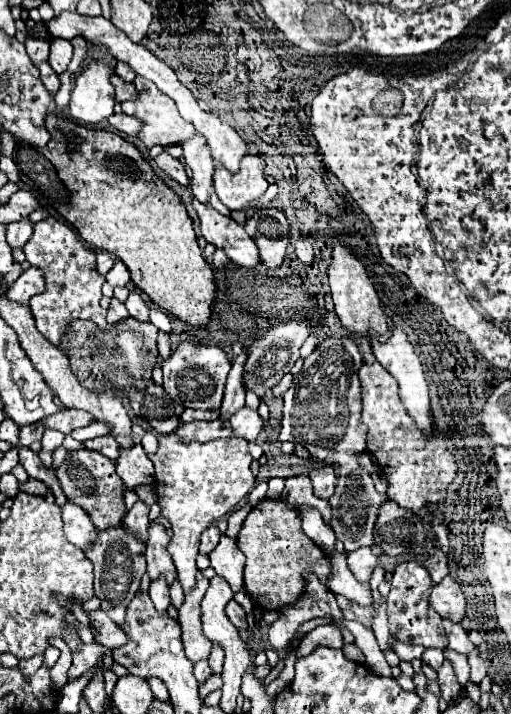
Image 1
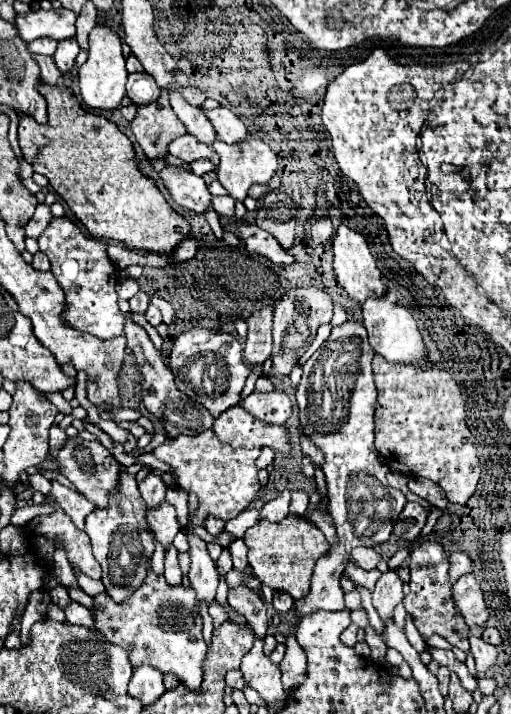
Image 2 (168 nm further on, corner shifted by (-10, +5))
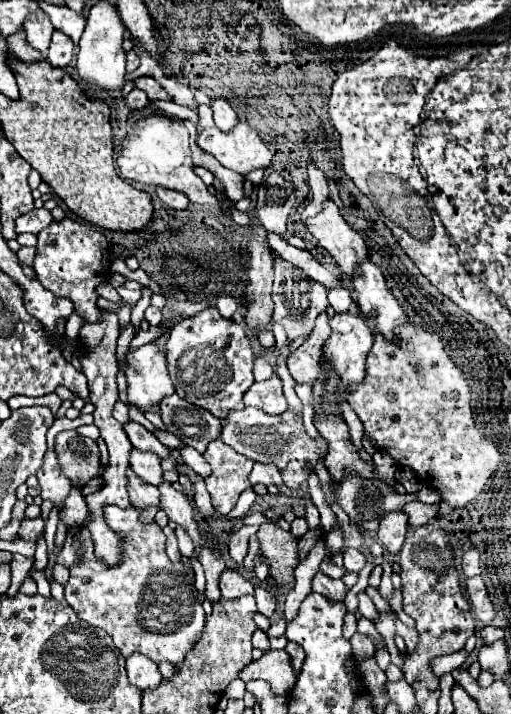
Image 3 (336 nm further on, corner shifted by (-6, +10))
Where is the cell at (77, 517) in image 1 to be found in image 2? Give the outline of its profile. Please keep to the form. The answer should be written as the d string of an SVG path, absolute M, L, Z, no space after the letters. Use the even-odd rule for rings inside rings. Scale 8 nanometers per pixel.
M52 483L52 491L50 495L58 501L58 505L64 509L64 513L72 519L72 523L78 527L78 529L84 529L84 519L88 513L92 513L96 507L84 499L78 491L72 491L60 483Z

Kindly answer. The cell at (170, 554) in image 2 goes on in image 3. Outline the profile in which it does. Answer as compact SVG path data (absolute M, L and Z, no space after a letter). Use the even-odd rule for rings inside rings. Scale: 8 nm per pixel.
M164 528L164 534L166 534L166 552L168 552L168 558L172 560L172 562L178 562L180 558L182 558L182 554L180 554L180 550L178 550L178 544L176 544L176 534L174 534L174 530L172 528Z

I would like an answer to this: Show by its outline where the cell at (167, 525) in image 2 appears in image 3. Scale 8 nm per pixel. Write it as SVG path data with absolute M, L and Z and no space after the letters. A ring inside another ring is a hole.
M128 470L128 496L132 506L136 506L138 510L144 510L146 506L158 506L160 504L160 492L156 486L144 484L144 480L138 480L138 476Z

